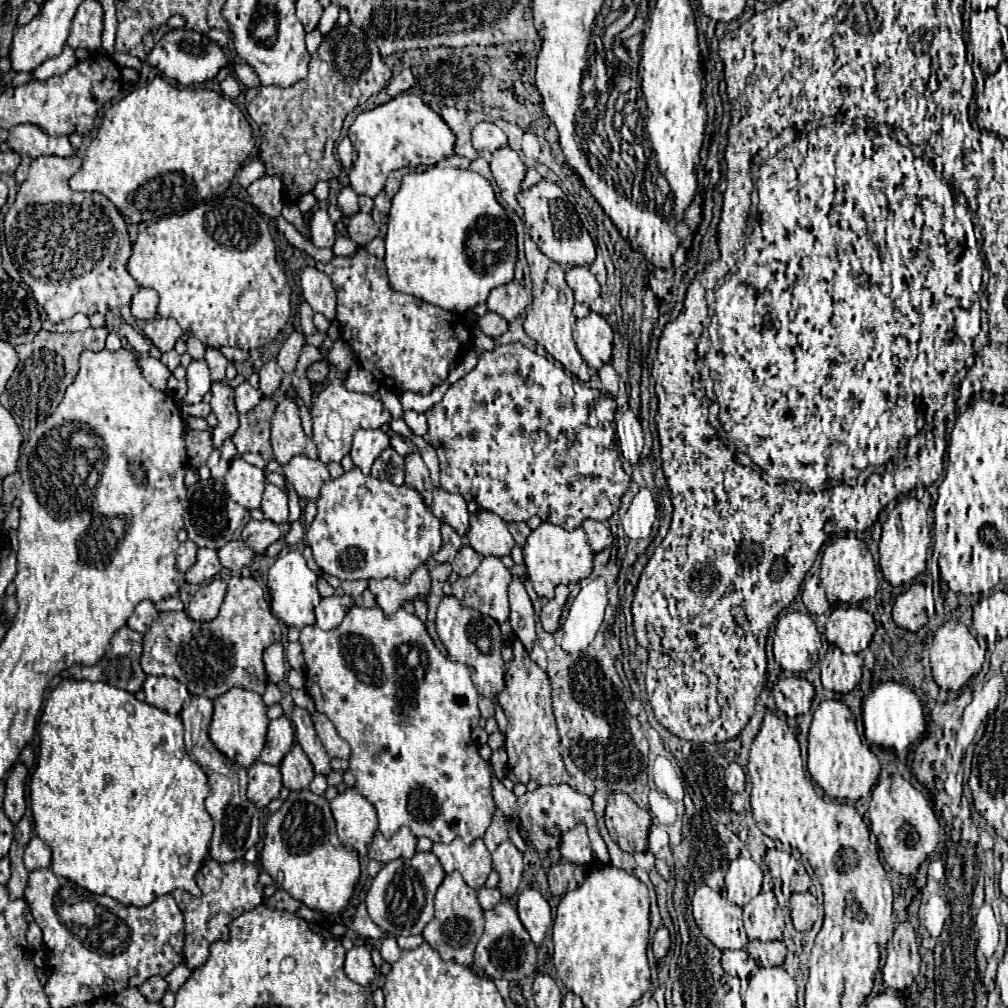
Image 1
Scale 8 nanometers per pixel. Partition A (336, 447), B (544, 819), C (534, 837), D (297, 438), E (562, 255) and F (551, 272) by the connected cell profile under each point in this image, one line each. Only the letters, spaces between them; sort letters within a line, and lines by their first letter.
A
B C
D
E
F

